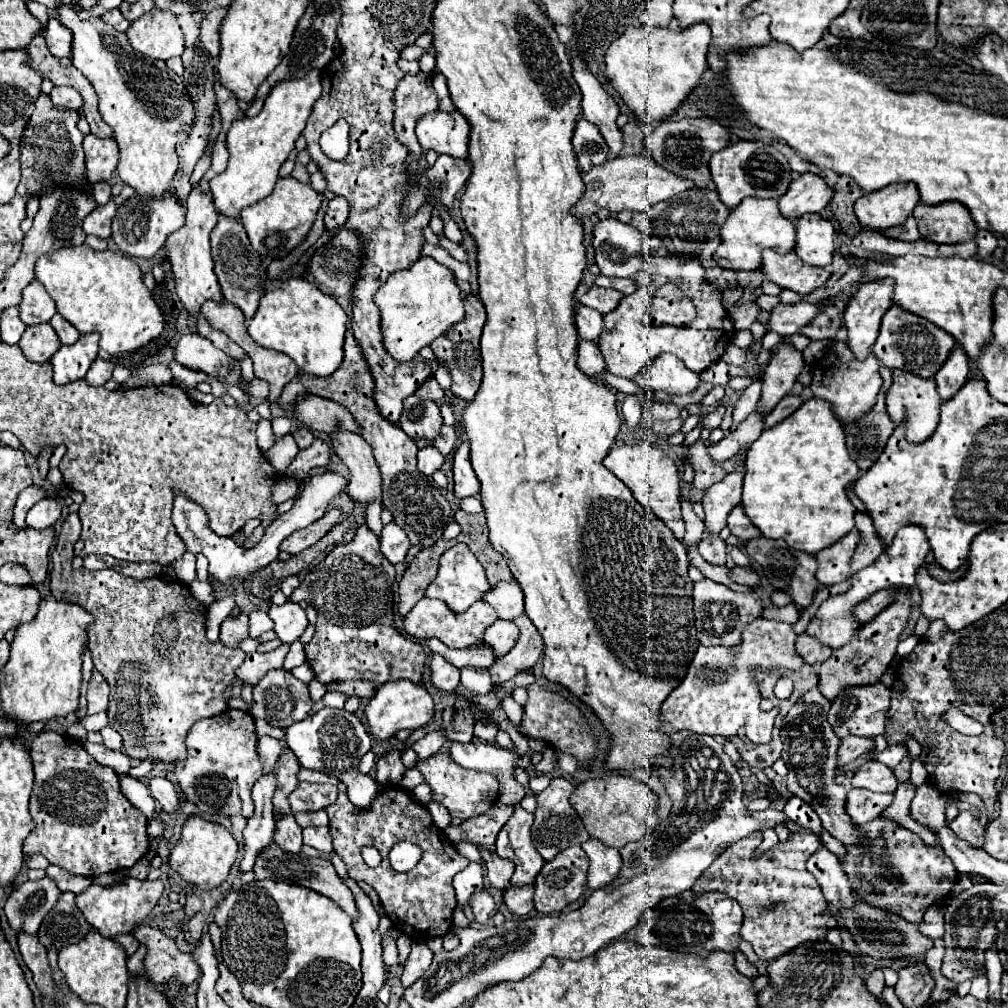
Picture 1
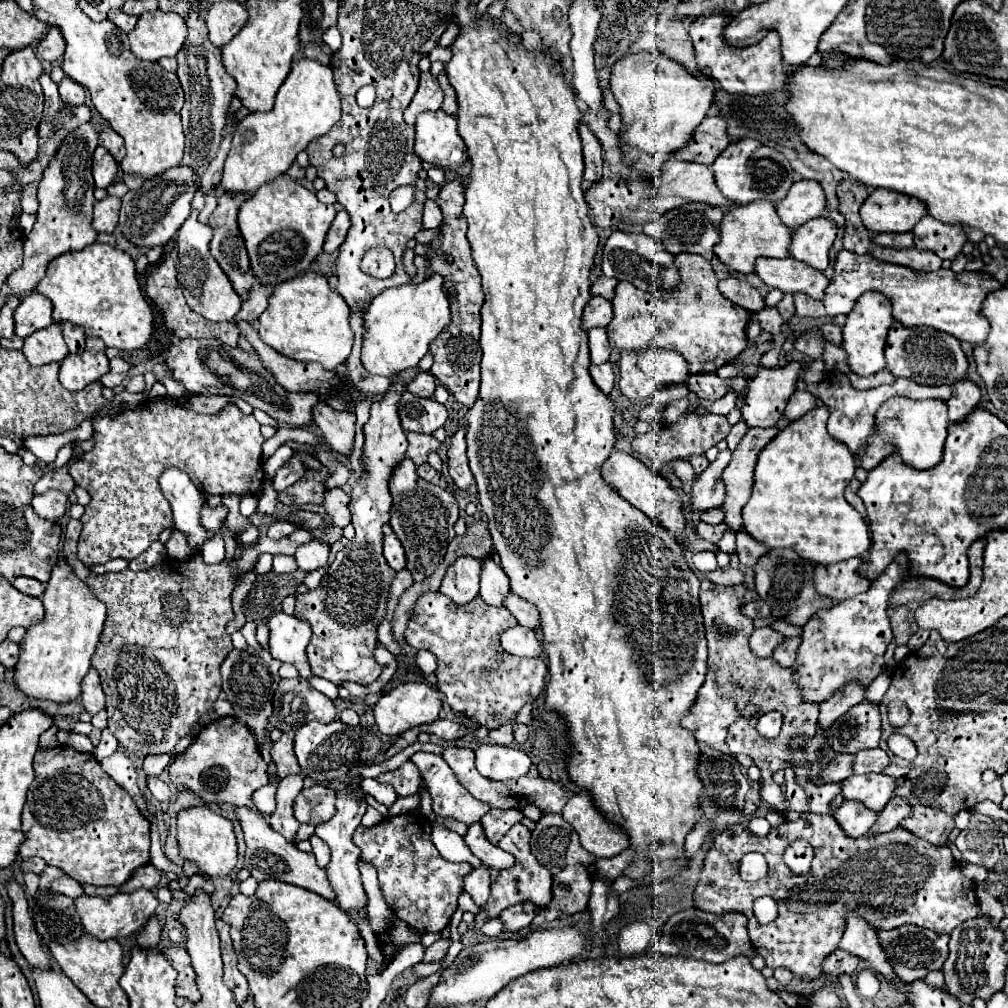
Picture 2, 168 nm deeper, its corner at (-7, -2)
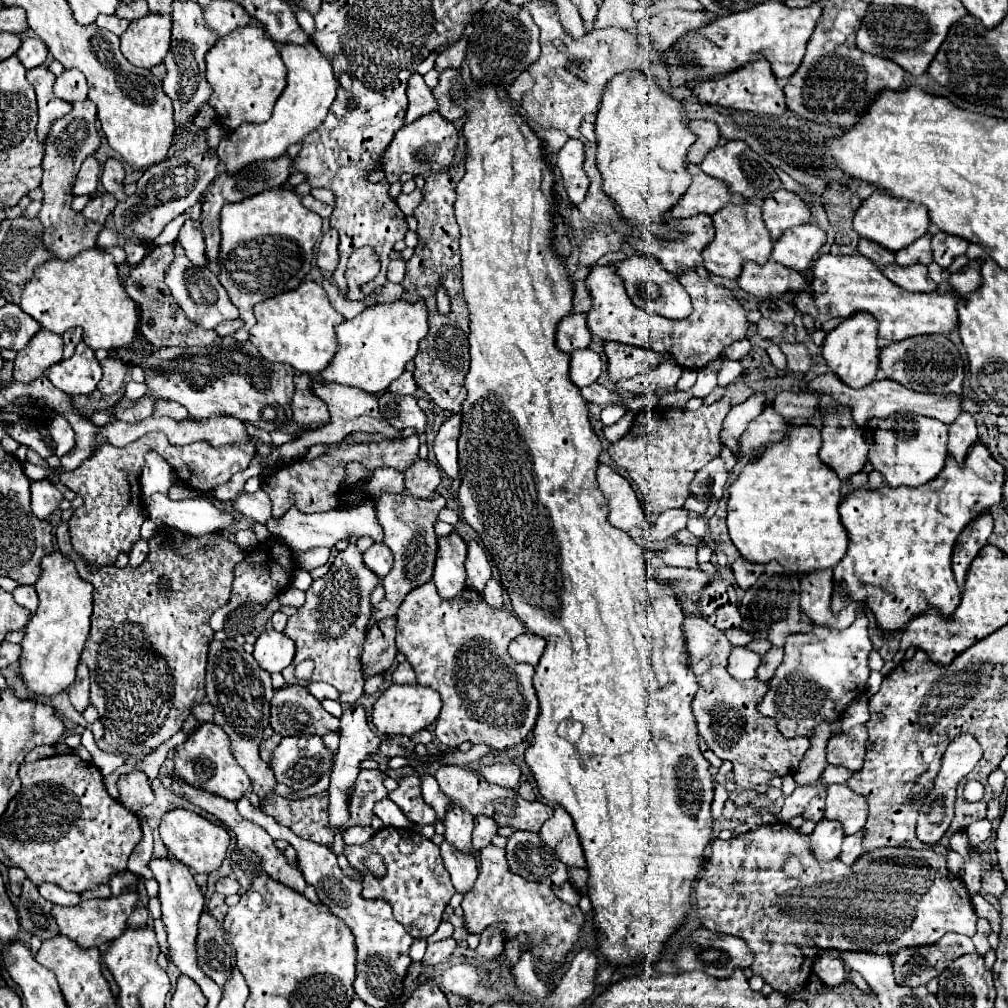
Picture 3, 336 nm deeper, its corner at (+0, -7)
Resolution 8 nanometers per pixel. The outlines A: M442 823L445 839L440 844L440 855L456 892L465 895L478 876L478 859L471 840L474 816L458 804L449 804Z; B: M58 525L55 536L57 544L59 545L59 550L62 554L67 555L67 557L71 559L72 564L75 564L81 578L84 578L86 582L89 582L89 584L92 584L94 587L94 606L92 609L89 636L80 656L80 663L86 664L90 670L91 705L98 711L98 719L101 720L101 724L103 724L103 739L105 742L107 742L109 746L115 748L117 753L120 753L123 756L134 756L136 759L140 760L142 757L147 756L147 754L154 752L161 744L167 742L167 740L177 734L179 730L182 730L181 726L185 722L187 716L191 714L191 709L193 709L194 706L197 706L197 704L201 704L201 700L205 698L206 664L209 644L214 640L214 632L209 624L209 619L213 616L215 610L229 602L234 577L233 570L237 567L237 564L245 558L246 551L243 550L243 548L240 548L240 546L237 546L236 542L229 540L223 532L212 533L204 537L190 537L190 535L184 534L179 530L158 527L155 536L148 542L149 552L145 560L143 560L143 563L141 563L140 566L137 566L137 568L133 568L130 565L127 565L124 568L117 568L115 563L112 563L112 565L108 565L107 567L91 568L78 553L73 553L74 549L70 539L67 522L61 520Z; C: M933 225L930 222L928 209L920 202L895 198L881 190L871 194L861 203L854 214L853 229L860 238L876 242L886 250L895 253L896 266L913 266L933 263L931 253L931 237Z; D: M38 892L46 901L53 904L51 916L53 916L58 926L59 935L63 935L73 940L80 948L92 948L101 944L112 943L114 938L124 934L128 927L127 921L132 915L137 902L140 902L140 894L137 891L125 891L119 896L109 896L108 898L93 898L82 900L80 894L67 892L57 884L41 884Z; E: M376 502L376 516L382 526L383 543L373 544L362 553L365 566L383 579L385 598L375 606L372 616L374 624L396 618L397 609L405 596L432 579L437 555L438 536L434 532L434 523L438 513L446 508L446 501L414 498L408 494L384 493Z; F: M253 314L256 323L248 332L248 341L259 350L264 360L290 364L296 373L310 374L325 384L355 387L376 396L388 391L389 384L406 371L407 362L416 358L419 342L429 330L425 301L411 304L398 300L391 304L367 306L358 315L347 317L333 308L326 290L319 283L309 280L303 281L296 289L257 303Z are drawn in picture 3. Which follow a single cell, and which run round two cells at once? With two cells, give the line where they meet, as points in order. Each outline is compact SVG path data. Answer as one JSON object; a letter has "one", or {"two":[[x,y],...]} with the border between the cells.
{"A":{"two":[[444,840],[447,839],[465,852],[474,853]]},"B":"one","C":{"two":[[931,230],[921,235],[915,241],[901,247],[896,253]]},"D":{"two":[[81,900],[71,906],[53,905]]},"E":{"two":[[384,542],[392,554],[393,562],[383,578]]},"F":{"two":[[347,317],[335,327],[336,349],[332,358],[315,377]]}}

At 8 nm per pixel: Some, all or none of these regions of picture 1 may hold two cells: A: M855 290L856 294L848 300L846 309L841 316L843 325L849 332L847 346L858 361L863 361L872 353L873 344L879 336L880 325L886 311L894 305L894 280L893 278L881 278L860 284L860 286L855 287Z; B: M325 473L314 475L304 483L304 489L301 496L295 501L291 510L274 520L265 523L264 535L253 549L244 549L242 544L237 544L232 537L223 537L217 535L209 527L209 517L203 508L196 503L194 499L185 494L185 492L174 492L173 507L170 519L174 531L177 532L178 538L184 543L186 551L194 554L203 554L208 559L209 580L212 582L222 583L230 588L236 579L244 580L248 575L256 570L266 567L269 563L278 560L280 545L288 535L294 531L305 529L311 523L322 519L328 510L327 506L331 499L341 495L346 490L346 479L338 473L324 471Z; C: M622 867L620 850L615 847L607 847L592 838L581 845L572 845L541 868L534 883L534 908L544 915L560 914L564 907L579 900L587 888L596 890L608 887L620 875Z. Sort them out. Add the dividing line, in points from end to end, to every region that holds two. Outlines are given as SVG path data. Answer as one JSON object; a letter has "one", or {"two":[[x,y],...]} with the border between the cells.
{"A":"one","B":"one","C":{"two":[[581,845],[581,849],[588,859],[585,875],[585,884],[588,887]]}}

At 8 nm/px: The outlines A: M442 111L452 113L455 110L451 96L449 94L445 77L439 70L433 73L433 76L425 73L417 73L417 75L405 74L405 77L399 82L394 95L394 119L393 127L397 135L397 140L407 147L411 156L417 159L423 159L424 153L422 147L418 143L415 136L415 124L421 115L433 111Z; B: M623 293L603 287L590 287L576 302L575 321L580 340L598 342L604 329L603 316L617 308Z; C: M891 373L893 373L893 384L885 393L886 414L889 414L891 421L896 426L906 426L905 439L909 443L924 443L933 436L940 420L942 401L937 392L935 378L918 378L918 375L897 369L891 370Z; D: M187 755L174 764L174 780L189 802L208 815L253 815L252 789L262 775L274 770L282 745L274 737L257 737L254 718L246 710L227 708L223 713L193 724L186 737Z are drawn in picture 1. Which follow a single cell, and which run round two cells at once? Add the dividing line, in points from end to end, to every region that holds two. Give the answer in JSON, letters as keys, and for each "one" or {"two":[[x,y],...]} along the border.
{"A":{"two":[[432,76],[430,80],[437,99],[438,109]]},"B":{"two":[[577,302],[589,306],[603,315]]},"C":"one","D":{"two":[[258,738],[256,749],[263,774]]}}

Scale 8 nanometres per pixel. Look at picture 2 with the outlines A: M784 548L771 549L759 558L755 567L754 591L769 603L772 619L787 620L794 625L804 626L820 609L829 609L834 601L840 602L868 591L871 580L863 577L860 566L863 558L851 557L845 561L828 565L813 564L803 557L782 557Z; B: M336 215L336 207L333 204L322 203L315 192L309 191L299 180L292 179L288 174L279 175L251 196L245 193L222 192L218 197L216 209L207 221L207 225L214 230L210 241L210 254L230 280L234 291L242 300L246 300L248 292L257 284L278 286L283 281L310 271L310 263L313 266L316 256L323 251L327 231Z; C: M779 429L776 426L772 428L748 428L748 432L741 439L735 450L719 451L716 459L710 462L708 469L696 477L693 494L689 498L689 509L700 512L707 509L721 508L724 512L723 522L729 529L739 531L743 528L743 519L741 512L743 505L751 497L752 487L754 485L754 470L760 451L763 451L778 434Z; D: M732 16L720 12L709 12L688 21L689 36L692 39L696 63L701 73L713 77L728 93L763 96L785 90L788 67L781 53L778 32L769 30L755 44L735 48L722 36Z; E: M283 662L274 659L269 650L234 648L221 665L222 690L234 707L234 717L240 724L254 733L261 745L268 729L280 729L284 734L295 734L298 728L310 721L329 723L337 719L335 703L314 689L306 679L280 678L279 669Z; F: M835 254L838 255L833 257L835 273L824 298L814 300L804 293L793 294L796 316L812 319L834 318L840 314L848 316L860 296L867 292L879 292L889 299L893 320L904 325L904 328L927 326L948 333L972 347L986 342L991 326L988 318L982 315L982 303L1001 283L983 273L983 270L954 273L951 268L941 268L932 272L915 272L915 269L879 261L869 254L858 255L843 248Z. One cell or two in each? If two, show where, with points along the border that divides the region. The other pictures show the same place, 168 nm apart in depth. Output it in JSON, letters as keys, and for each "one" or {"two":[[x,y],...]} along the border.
{"A":{"two":[[815,564],[812,572],[812,584],[821,595],[828,596],[833,601]]},"B":{"two":[[249,196],[241,203],[236,220],[247,251],[252,273],[260,282]]},"C":{"two":[[733,450],[731,458],[720,475],[724,488],[721,507]]},"D":"one","E":{"two":[[281,678],[271,698],[272,710],[267,719],[269,728]]},"F":"one"}

